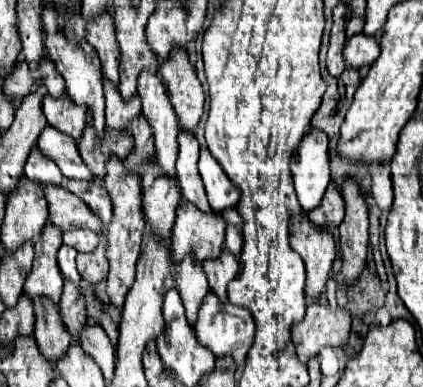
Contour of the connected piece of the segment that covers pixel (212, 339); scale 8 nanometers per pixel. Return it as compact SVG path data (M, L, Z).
M209 291L205 301L201 303L201 309L199 309L199 319L197 319L197 325L195 325L195 331L197 331L197 339L209 347L217 357L221 355L227 355L231 353L231 357L235 359L235 363L243 363L245 357L247 357L247 351L253 343L253 337L255 337L255 323L253 323L253 317L249 313L249 309L245 307L239 307L239 305L233 305L233 303L223 303L219 301L219 297Z

